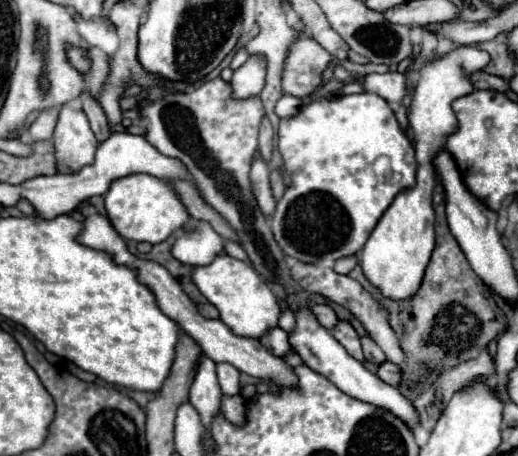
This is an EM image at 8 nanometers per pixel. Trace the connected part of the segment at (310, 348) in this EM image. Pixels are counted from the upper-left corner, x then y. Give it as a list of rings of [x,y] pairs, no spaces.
[[[302,309],[302,315],[296,315],[296,329],[290,333],[290,345],[296,349],[296,353],[304,359],[304,363],[312,371],[316,371],[322,377],[326,377],[328,381],[332,381],[340,391],[348,393],[350,397],[356,397],[358,401],[376,405],[380,409],[388,409],[392,415],[400,417],[410,429],[414,429],[420,423],[420,415],[418,415],[416,407],[396,387],[380,381],[380,377],[370,373],[362,361],[348,357],[348,351],[332,337],[332,333],[328,329],[324,329],[318,323],[318,319],[314,317],[314,313],[310,309]]]

